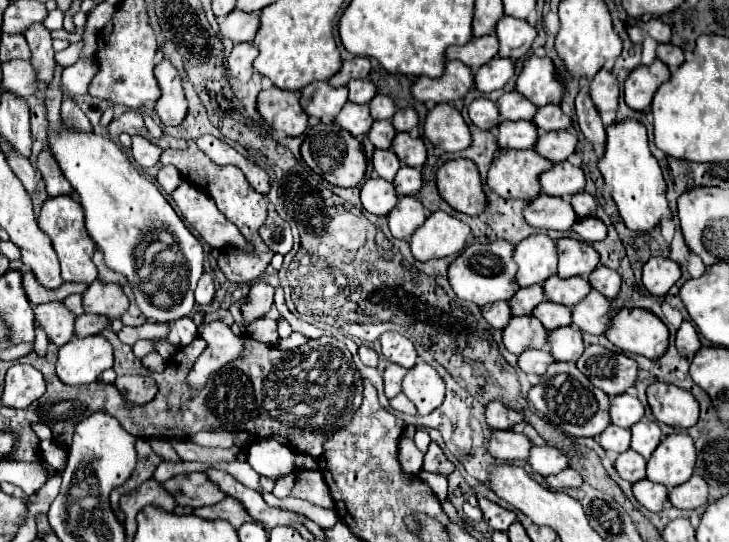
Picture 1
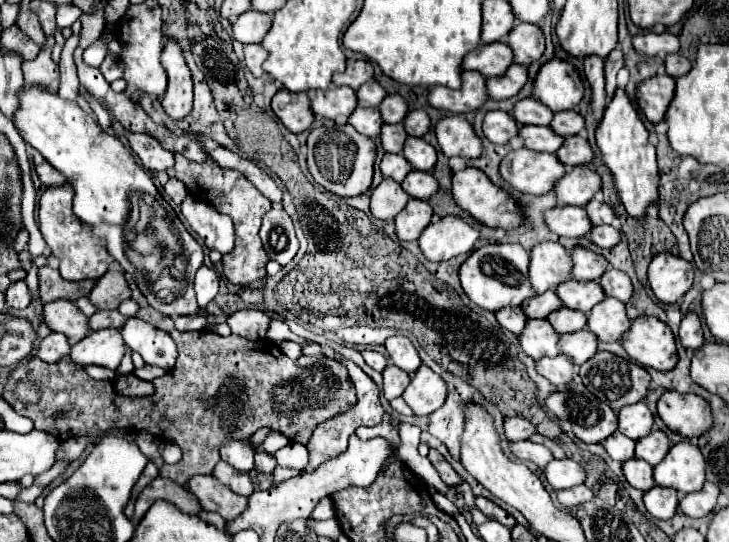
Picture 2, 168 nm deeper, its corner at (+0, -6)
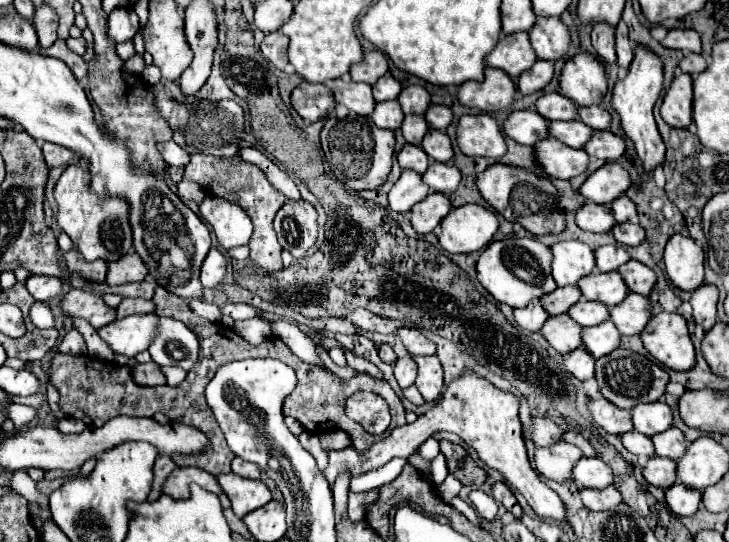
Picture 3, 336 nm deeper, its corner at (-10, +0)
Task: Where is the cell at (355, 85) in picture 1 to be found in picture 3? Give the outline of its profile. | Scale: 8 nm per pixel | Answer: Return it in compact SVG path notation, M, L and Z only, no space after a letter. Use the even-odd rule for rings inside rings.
M390 74L382 76L376 84L374 84L374 100L376 102L384 102L384 100L394 100L398 98L398 94L402 92L402 86L396 78L392 78Z

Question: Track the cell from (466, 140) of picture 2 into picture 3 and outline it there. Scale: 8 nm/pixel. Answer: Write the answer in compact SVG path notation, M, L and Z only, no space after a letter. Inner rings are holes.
M490 114L462 116L458 122L458 146L466 156L490 156L502 158L506 154L506 142L498 122Z

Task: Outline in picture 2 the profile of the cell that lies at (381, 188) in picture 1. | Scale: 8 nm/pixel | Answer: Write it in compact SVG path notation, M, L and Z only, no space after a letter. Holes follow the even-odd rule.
M384 178L370 196L370 212L378 220L394 220L396 214L406 206L410 196L406 196L404 190L400 190L400 184Z

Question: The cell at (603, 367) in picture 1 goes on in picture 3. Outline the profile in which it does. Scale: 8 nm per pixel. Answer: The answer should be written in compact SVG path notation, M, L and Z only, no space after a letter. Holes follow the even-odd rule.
M618 348L616 352L610 352L608 356L596 360L596 380L606 400L610 400L622 410L632 410L636 404L648 404L660 400L660 396L666 392L666 384L670 376L662 366L652 362L650 358L636 354L632 350Z

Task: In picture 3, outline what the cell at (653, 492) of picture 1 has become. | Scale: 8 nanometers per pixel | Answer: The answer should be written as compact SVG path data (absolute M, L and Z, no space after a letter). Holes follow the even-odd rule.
M676 482L674 486L670 486L666 490L666 502L670 506L670 510L678 516L692 516L698 512L700 502L702 502L702 492L696 492L680 482Z

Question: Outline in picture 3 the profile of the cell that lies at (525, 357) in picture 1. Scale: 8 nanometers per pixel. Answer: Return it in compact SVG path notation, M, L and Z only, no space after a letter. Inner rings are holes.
M576 348L568 356L564 356L564 366L570 374L574 374L578 380L588 380L594 376L594 356L584 348Z

